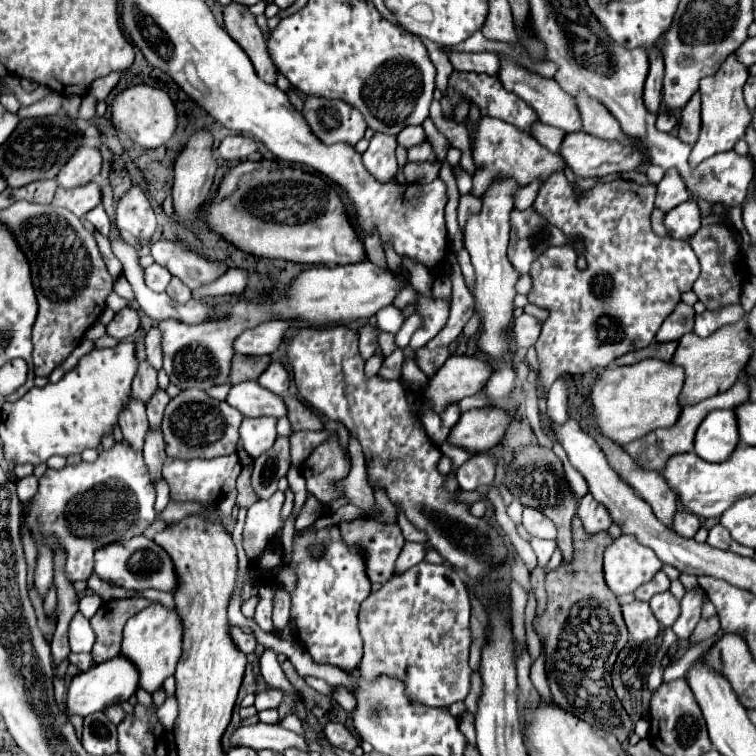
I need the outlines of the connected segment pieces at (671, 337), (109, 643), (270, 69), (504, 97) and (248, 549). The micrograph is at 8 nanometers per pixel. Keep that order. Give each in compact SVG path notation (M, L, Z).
M679 301L675 311L659 327L655 339L657 341L677 341L685 333L691 333L691 317L695 317L693 307L689 307L683 301Z
M131 597L131 599L113 599L105 601L99 611L91 619L91 627L95 631L95 645L93 645L93 657L95 663L107 661L113 655L119 655L121 649L121 631L129 617L139 613L147 607L147 599Z
M229 3L223 11L225 15L225 29L227 33L241 45L241 49L249 55L257 75L269 83L275 85L277 81L277 71L275 65L269 59L265 37L255 21L255 17L247 11L245 5L239 3Z
M453 71L449 79L449 95L453 99L453 107L457 103L457 93L465 93L469 101L477 103L481 115L503 119L523 131L529 131L531 123L537 121L535 111L525 101L519 101L519 97L513 93L507 93L495 75Z
M271 497L267 501L257 501L255 507L247 511L245 531L243 531L243 549L249 563L255 563L261 551L273 541L277 529L281 527L279 513L285 497Z

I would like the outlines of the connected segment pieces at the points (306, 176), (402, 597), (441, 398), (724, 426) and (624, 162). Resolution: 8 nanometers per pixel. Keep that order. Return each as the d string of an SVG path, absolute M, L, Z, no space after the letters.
M275 159L243 161L229 169L209 207L207 225L257 257L325 265L351 265L367 259L365 245L333 185L321 181L315 173L279 167Z
M421 561L407 573L393 577L379 591L371 593L359 611L359 629L363 637L363 659L361 673L365 679L375 679L379 675L391 675L407 685L407 695L429 707L449 707L455 701L463 701L471 689L471 667L469 667L469 647L471 647L471 601L469 591L463 583L463 575L451 565L431 565Z
M453 355L451 361L447 361L447 365L443 365L443 369L429 379L425 399L435 411L441 411L463 397L479 393L487 385L491 373L493 367L483 359L473 355Z
M735 411L709 413L697 429L695 453L709 463L727 461L739 445L739 427Z
M585 131L567 133L561 147L561 157L579 177L605 177L617 171L637 171L637 167L645 161L645 153L637 145L621 145L619 141L605 141Z

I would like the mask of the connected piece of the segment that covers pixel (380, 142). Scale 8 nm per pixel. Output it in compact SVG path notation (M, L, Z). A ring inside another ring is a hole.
M375 133L369 149L363 153L365 169L381 183L389 183L397 177L399 165L395 159L397 139L385 133Z

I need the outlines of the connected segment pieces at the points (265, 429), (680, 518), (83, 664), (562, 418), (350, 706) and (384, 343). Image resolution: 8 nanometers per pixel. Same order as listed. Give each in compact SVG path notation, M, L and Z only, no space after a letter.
M257 417L257 419L245 419L241 423L241 445L249 453L249 457L257 459L265 451L269 451L275 443L277 431L275 431L275 417Z
M677 511L675 515L673 515L673 529L679 533L679 535L683 535L683 537L693 537L695 535L695 531L701 527L701 523L699 523L699 517L695 517L693 513L689 513L689 511Z
M79 653L79 655L69 655L69 661L73 663L73 665L77 665L81 671L87 671L91 665L93 665L93 657L91 657L91 653Z
M555 381L547 395L547 415L557 425L563 425L569 419L567 413L567 389L563 389L563 381Z
M337 685L337 687L333 687L335 689L335 695L333 695L333 699L345 709L345 711L353 711L355 709L355 697L343 687L343 685Z
M379 331L378 341L385 357L389 356L397 349L397 345L395 344L395 335L392 333Z

